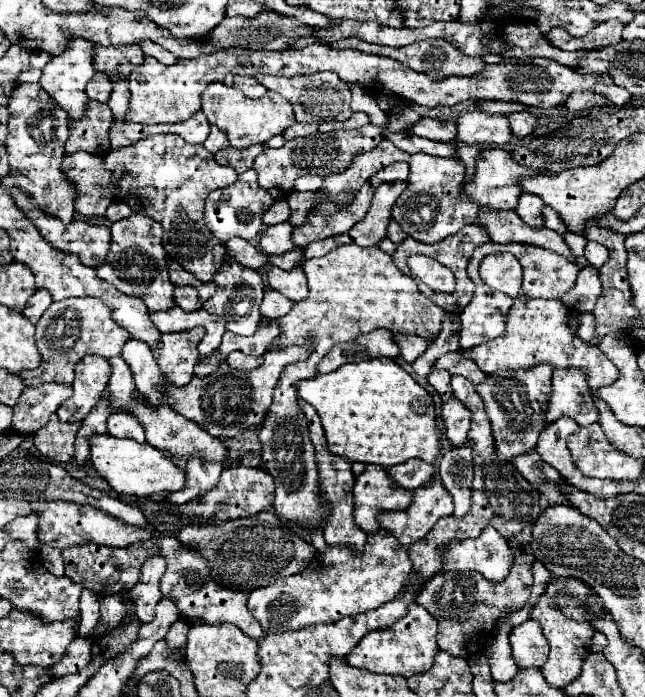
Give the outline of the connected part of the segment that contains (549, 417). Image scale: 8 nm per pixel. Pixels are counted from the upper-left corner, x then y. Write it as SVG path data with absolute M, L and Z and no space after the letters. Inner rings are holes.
M554 370L552 374L552 398L544 420L556 422L562 416L576 420L580 426L590 426L598 420L582 370Z

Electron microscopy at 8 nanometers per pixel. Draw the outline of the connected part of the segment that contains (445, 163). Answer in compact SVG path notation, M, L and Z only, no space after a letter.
M414 154L410 158L410 176L408 190L398 196L398 202L392 208L392 218L418 242L436 244L450 234L456 234L462 226L474 224L478 218L478 206L460 198L460 188L464 182L466 166L460 158L440 158L428 154Z

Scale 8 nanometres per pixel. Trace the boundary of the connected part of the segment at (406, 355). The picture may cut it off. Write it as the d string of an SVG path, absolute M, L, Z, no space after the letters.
M398 334L396 336L396 342L400 346L400 356L406 360L406 362L414 362L430 342L426 342L426 338L418 338L418 336L404 336L404 334Z

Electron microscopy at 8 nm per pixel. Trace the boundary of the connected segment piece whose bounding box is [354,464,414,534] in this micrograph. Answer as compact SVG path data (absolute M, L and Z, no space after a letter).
M368 464L354 484L354 522L372 534L378 530L376 514L380 510L404 510L412 498L414 492L402 490L382 466Z

